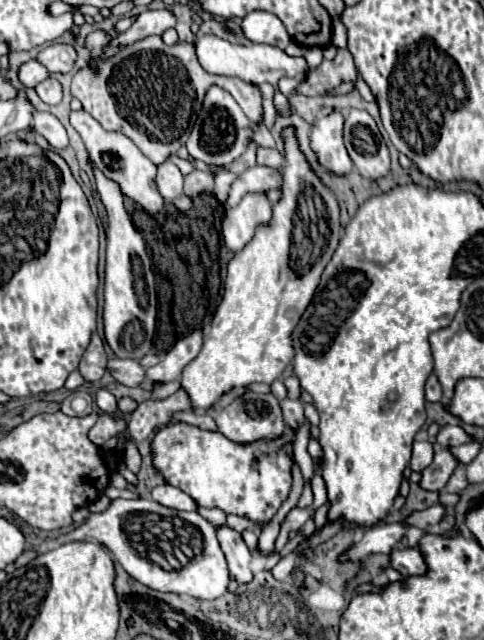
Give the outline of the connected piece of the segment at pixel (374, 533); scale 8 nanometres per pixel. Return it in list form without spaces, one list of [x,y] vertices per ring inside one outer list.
[[[392,523],[384,527],[372,527],[368,529],[350,549],[346,549],[338,561],[362,561],[364,557],[372,553],[390,553],[402,539],[402,535],[408,531],[402,523]]]

